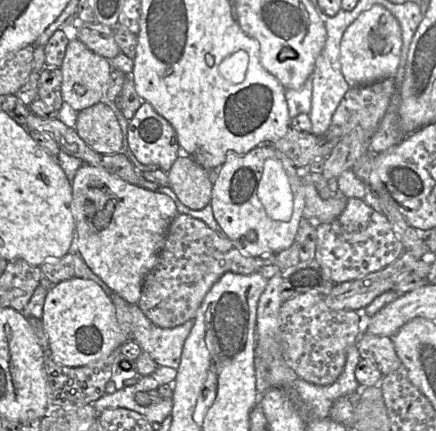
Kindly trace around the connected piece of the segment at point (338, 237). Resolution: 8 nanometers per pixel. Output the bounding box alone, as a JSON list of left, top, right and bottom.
[315,198,405,284]

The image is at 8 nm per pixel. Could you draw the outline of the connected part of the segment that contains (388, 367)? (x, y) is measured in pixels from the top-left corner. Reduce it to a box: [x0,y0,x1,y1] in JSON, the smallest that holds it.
[357,333,402,376]

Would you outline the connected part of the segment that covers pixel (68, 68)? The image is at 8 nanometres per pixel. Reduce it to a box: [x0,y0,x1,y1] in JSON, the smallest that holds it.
[61,40,112,113]

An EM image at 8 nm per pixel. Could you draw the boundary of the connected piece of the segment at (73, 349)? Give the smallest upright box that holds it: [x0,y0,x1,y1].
[41,276,129,367]

